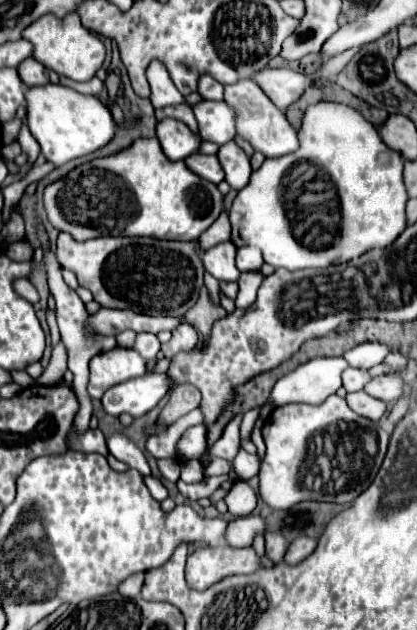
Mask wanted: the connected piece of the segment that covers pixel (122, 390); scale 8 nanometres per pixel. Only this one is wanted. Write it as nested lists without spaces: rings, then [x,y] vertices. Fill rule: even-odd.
[[[145,373],[143,377],[135,377],[131,381],[123,381],[113,385],[103,395],[103,409],[109,415],[119,417],[121,413],[129,413],[131,417],[143,417],[149,413],[169,391],[167,375]]]

